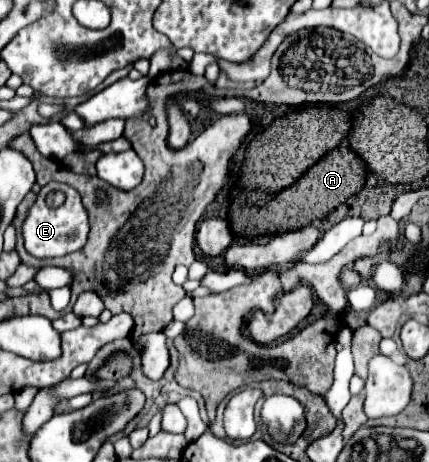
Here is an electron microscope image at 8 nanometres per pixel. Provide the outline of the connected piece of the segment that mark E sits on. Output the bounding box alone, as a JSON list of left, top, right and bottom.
[23,182,89,258]

